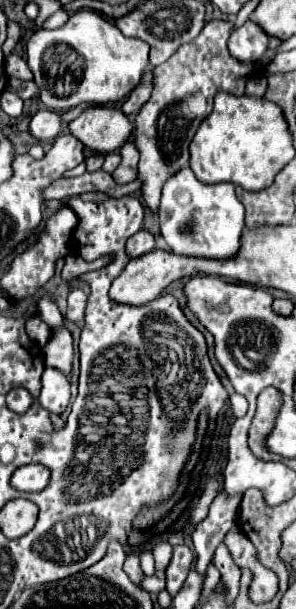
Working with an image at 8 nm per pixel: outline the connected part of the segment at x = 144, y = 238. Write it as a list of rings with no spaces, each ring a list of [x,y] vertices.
[[[146,229],[138,231],[136,235],[132,235],[128,239],[128,243],[126,243],[126,251],[128,251],[128,255],[132,259],[134,257],[140,257],[140,255],[152,251],[152,249],[154,249],[154,235],[150,231],[146,231]]]

